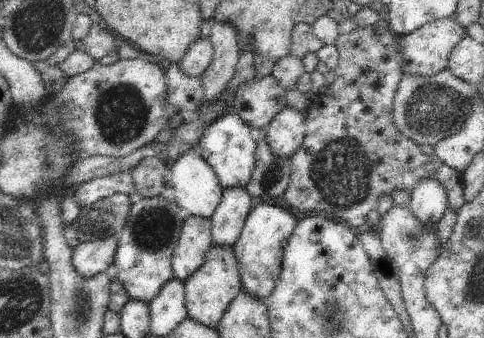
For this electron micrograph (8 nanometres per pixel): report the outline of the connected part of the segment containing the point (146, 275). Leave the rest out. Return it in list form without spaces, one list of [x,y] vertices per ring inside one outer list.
[[[166,193],[151,199],[135,198],[125,227],[118,236],[111,270],[130,299],[149,305],[164,285],[174,278],[171,258],[181,235],[181,226],[189,215]]]

